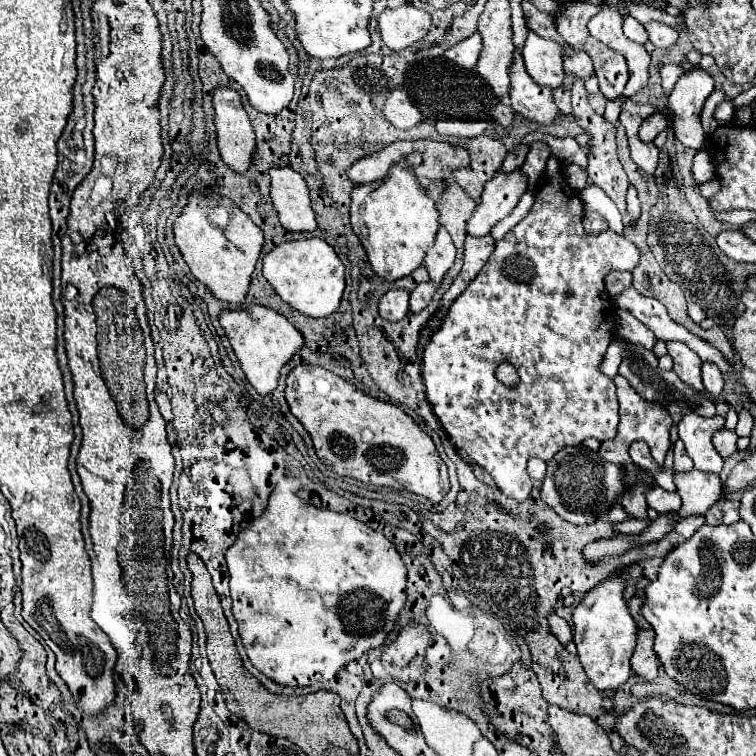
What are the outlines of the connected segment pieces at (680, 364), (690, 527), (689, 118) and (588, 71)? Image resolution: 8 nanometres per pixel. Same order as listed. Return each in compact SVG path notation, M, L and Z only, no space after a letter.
M671 343L671 345L667 345L667 351L675 361L673 371L681 377L681 381L685 381L687 385L695 387L701 393L707 393L707 389L701 381L703 361L699 361L699 355L693 353L691 349L687 349L687 345L683 345L683 343Z
M691 515L691 517L685 517L683 521L677 521L675 523L675 531L683 537L683 539L689 539L699 527L705 525L705 517L703 515Z
M693 67L679 77L673 93L669 95L667 105L677 115L675 137L689 149L703 149L705 131L699 129L699 113L713 89L713 77L699 67Z
M563 47L565 49L565 71L569 75L573 75L575 79L591 79L591 75L595 75L595 69L593 69L593 63L591 59L585 55L585 53L575 53L571 47Z

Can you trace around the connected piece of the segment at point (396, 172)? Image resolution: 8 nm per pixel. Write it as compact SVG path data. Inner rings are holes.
M417 153L409 155L405 163L391 165L383 181L375 185L357 185L351 193L353 231L367 249L373 271L385 281L407 277L421 267L423 257L435 243L435 235L441 225L437 203L427 195L427 187L411 169L415 165L421 165L421 155Z

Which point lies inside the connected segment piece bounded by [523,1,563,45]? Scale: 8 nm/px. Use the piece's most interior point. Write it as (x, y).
(539, 22)

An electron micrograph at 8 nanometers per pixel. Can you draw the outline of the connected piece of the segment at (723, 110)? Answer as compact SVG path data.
M729 99L729 101L723 101L723 103L719 103L717 105L717 109L715 109L715 113L713 113L713 119L717 121L717 123L731 123L731 119L733 119L733 113L735 113L735 105L733 105L733 101Z

